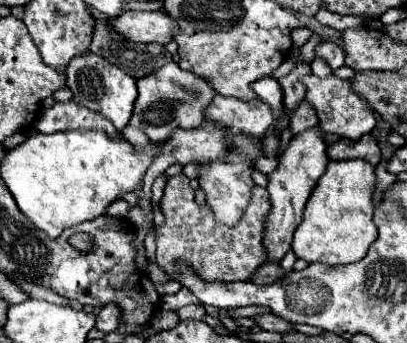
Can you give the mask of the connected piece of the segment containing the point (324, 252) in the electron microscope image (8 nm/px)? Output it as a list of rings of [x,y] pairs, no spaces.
[[[364,159],[328,163],[326,173],[318,179],[306,203],[302,223],[292,241],[292,251],[298,259],[304,259],[306,263],[318,261],[326,265],[348,265],[366,255],[378,235],[372,221],[372,193],[376,189],[374,169],[376,167]]]

